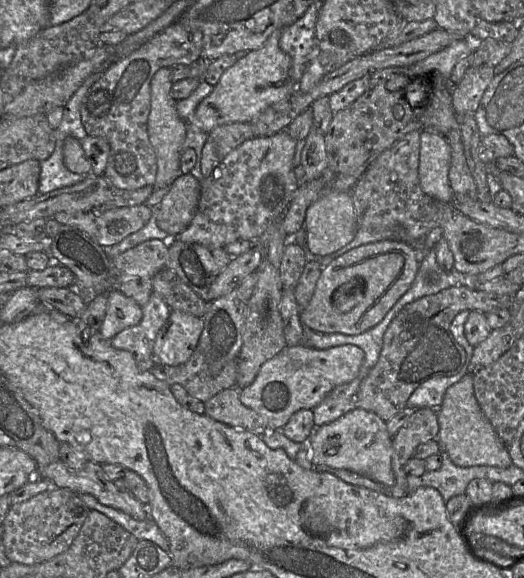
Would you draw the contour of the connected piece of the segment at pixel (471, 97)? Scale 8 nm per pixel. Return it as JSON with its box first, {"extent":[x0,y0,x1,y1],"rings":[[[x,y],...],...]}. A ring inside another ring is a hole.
{"extent":[452,67,495,115],"rings":[[[469,67],[452,90],[452,106],[456,115],[474,115],[488,85],[495,77],[494,67]]]}

